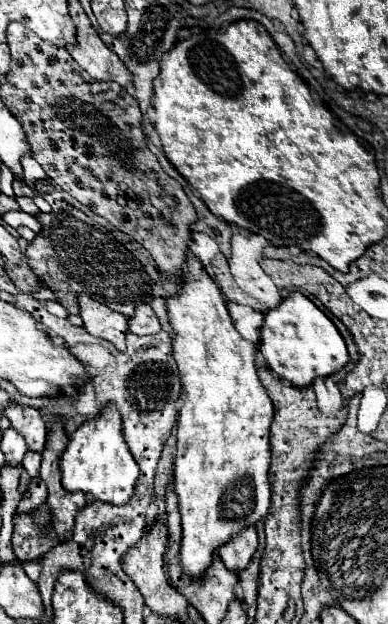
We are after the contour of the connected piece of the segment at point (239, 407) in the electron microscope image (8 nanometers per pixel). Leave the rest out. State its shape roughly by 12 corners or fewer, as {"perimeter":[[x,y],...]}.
{"perimeter":[[187,251],[167,297],[185,395],[181,567],[267,517],[273,403]]}

